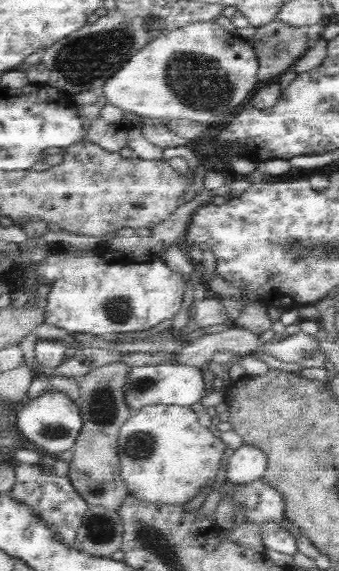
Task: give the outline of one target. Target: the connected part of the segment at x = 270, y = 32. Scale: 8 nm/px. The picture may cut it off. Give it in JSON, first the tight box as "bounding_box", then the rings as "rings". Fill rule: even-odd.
{"bounding_box":[250,20,311,82],"rings":[[[276,20],[255,29],[250,42],[258,60],[260,82],[291,70],[311,46],[307,27],[296,28]]]}

